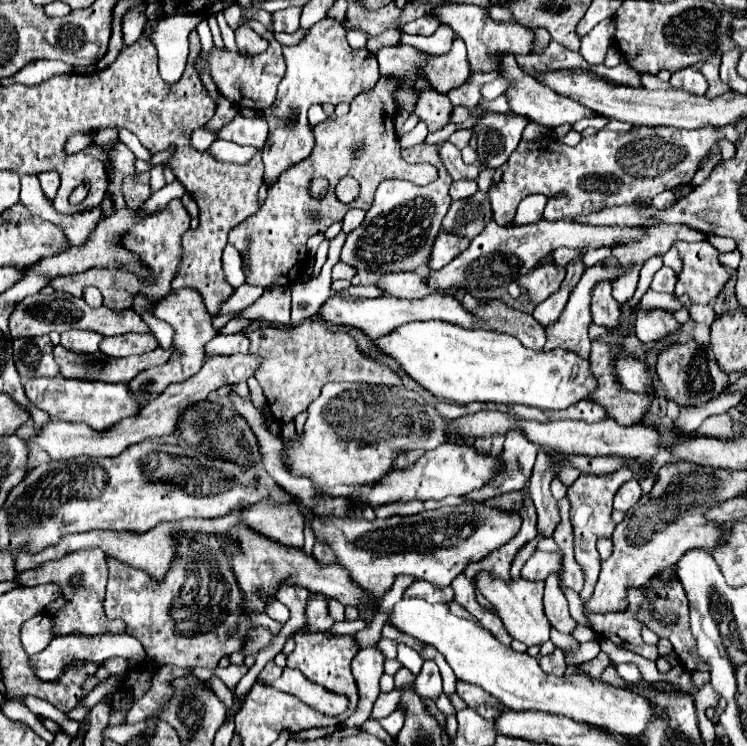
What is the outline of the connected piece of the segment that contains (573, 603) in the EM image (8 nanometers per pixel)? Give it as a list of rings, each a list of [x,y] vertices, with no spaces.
[[[561,582],[560,585],[563,592],[565,592],[565,596],[567,596],[567,602],[569,602],[569,608],[571,608],[571,616],[573,616],[573,618],[577,618],[577,622],[579,622],[579,624],[589,626],[589,624],[585,622],[583,614],[581,614],[581,600],[579,600],[579,596],[577,596],[577,594],[575,594],[575,592],[570,588],[565,588]]]

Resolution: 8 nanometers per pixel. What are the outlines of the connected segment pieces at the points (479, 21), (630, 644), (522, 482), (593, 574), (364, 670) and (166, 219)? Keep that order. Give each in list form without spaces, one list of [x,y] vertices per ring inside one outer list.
[[[443,4],[435,10],[435,16],[441,20],[441,24],[451,26],[459,36],[463,36],[467,44],[467,60],[469,68],[473,74],[477,72],[493,72],[499,66],[499,56],[503,52],[513,52],[517,54],[527,54],[533,44],[533,30],[525,28],[517,22],[493,22],[489,18],[489,12],[479,8],[479,6],[461,6],[461,4]]]
[[[629,588],[627,590],[627,604],[629,608],[625,612],[607,612],[607,614],[593,614],[583,608],[585,618],[589,620],[591,628],[595,632],[601,632],[603,638],[609,638],[615,646],[629,648],[645,658],[657,660],[657,648],[645,644],[641,640],[641,628],[643,624],[635,620],[637,616],[637,604],[643,604],[645,592],[643,588]]]
[[[509,432],[503,448],[503,460],[507,464],[507,470],[499,476],[495,476],[485,488],[473,490],[467,494],[467,500],[487,500],[491,496],[499,496],[513,490],[523,490],[529,484],[533,462],[537,456],[537,444],[531,444],[523,432]]]
[[[621,468],[619,472],[613,472],[611,476],[579,476],[567,490],[569,502],[571,502],[571,524],[573,524],[573,534],[575,534],[575,560],[583,566],[585,570],[585,588],[581,592],[583,600],[589,600],[593,594],[593,586],[599,576],[599,554],[595,550],[595,542],[599,538],[611,538],[615,522],[611,520],[611,510],[613,510],[613,498],[615,492],[633,478],[631,468]]]
[[[375,646],[361,648],[353,658],[351,668],[359,688],[359,706],[357,712],[349,720],[345,720],[345,726],[359,728],[369,718],[373,704],[379,696],[379,678],[383,674],[383,660],[385,660],[383,654]]]
[[[173,200],[163,212],[157,212],[145,220],[141,220],[137,226],[133,226],[125,236],[123,236],[123,244],[137,252],[141,256],[141,260],[149,266],[149,270],[155,272],[157,276],[157,284],[167,288],[179,268],[181,262],[181,234],[185,230],[189,230],[189,214],[183,208],[181,200]]]

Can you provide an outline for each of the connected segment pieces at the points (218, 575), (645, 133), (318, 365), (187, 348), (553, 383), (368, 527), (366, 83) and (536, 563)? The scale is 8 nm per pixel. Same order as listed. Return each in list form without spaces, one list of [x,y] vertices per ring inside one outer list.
[[[195,536],[191,544],[183,544],[183,552],[179,552],[179,560],[171,564],[171,572],[167,572],[163,584],[151,580],[147,572],[131,568],[129,564],[119,564],[119,560],[111,560],[109,556],[107,566],[109,582],[103,602],[105,614],[125,622],[125,632],[143,644],[149,662],[215,670],[225,654],[241,650],[247,626],[265,626],[273,634],[283,628],[283,624],[269,618],[265,612],[239,616],[243,594],[231,572],[231,556],[219,548],[215,536]]]
[[[705,126],[699,130],[673,130],[671,136],[651,134],[653,128],[631,128],[629,132],[617,134],[609,130],[601,130],[595,136],[585,136],[577,146],[567,146],[557,142],[553,136],[545,136],[537,142],[521,140],[515,152],[509,156],[507,164],[503,164],[489,188],[491,204],[493,204],[493,220],[501,226],[507,226],[515,216],[517,204],[529,194],[545,194],[549,198],[545,218],[549,222],[555,220],[575,220],[575,216],[585,216],[587,212],[599,212],[599,208],[613,208],[615,204],[643,204],[643,208],[651,208],[651,198],[663,190],[671,190],[679,184],[689,184],[697,164],[707,156],[717,140],[723,138],[723,132]]]
[[[303,320],[295,328],[265,326],[247,332],[247,336],[251,340],[249,352],[263,356],[263,364],[257,368],[255,378],[267,396],[271,414],[281,424],[293,422],[297,414],[305,412],[327,382],[367,382],[385,386],[401,384],[397,372],[363,354],[351,334],[329,330],[321,320]]]
[[[185,288],[185,290],[179,290],[179,292],[169,292],[169,296],[165,296],[163,300],[159,300],[153,308],[153,314],[171,324],[171,328],[175,330],[175,338],[173,338],[173,348],[175,348],[175,356],[171,356],[171,360],[167,360],[167,364],[161,364],[159,368],[149,368],[149,370],[143,370],[139,376],[135,376],[131,382],[129,382],[129,388],[137,394],[141,392],[151,392],[151,394],[161,394],[169,384],[173,382],[183,382],[183,380],[189,380],[191,376],[197,374],[197,370],[205,364],[207,360],[207,354],[203,352],[205,344],[209,340],[213,340],[217,336],[217,330],[213,330],[211,326],[211,316],[207,314],[205,310],[205,304],[201,300],[201,296],[191,290],[191,288]]]
[[[429,320],[403,324],[377,340],[377,346],[393,356],[403,370],[439,400],[457,404],[497,402],[525,404],[543,410],[565,410],[595,390],[589,360],[567,350],[531,350],[515,336],[491,330],[467,330],[457,324]]]
[[[469,502],[457,508],[443,506],[439,510],[425,510],[415,516],[375,518],[373,522],[365,518],[321,520],[305,510],[305,522],[311,522],[315,536],[323,538],[333,548],[337,562],[345,566],[351,578],[377,600],[381,600],[391,588],[397,574],[423,578],[435,586],[449,586],[469,562],[477,562],[491,550],[509,542],[521,526],[517,514],[485,508],[483,504],[471,506]]]
[[[323,18],[315,26],[309,28],[309,34],[303,42],[295,46],[283,46],[283,58],[287,64],[287,72],[279,84],[277,100],[271,108],[263,110],[265,120],[269,124],[267,144],[263,146],[263,164],[265,176],[263,180],[271,186],[281,172],[289,166],[307,160],[311,156],[311,148],[315,146],[313,130],[307,122],[307,110],[313,104],[331,102],[331,104],[351,104],[351,100],[369,90],[379,80],[379,64],[371,52],[353,50],[347,44],[345,28],[337,20]]]
[[[535,550],[535,554],[523,566],[523,578],[545,580],[549,574],[559,574],[561,564],[563,564],[563,552]]]

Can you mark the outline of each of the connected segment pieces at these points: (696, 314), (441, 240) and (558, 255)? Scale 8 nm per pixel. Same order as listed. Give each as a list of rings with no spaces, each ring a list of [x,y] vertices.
[[[689,304],[691,320],[696,323],[711,325],[716,318],[714,311],[707,305]]]
[[[441,232],[433,244],[433,256],[431,256],[429,268],[439,270],[439,268],[447,266],[467,246],[469,246],[469,240],[463,240],[463,236],[455,236],[451,232]]]
[[[557,248],[557,250],[553,252],[553,260],[555,260],[555,264],[559,264],[559,266],[567,266],[575,256],[579,256],[579,250]]]

